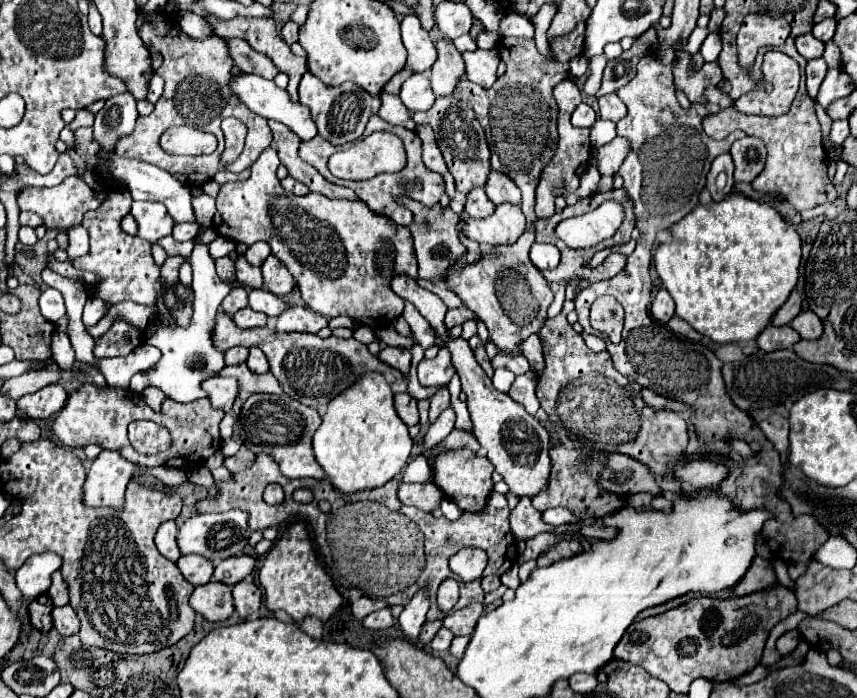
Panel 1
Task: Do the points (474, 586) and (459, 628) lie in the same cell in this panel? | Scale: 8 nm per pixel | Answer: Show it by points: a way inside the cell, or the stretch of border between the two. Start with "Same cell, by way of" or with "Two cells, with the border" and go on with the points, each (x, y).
Two cells, with the border (449, 615), (474, 602), (484, 604)

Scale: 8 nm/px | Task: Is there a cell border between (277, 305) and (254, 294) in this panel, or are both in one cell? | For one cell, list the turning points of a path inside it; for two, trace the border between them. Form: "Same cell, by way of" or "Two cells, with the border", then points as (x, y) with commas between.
Same cell, by way of (271, 301)

